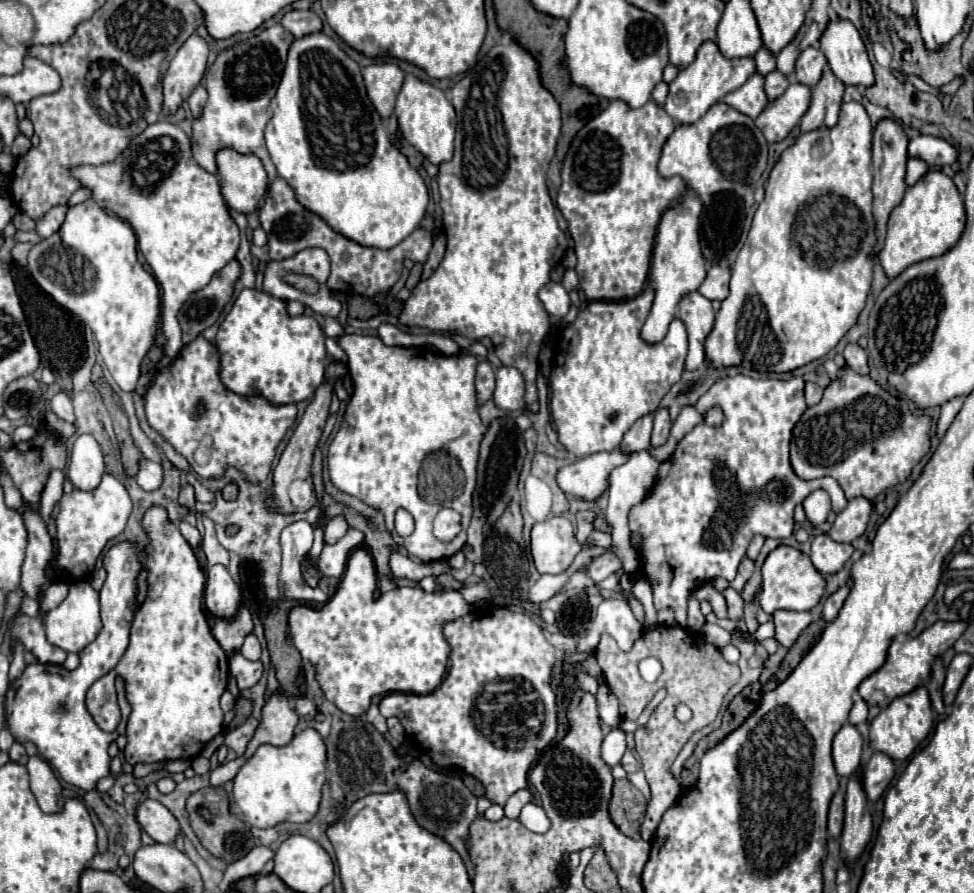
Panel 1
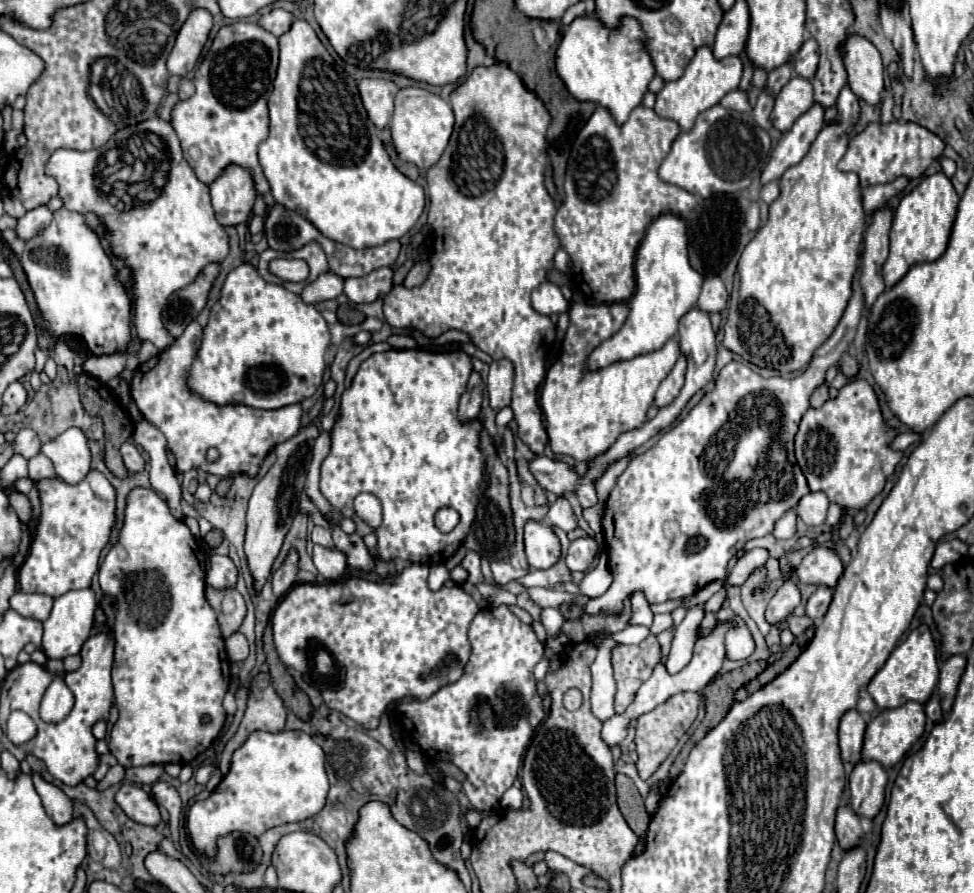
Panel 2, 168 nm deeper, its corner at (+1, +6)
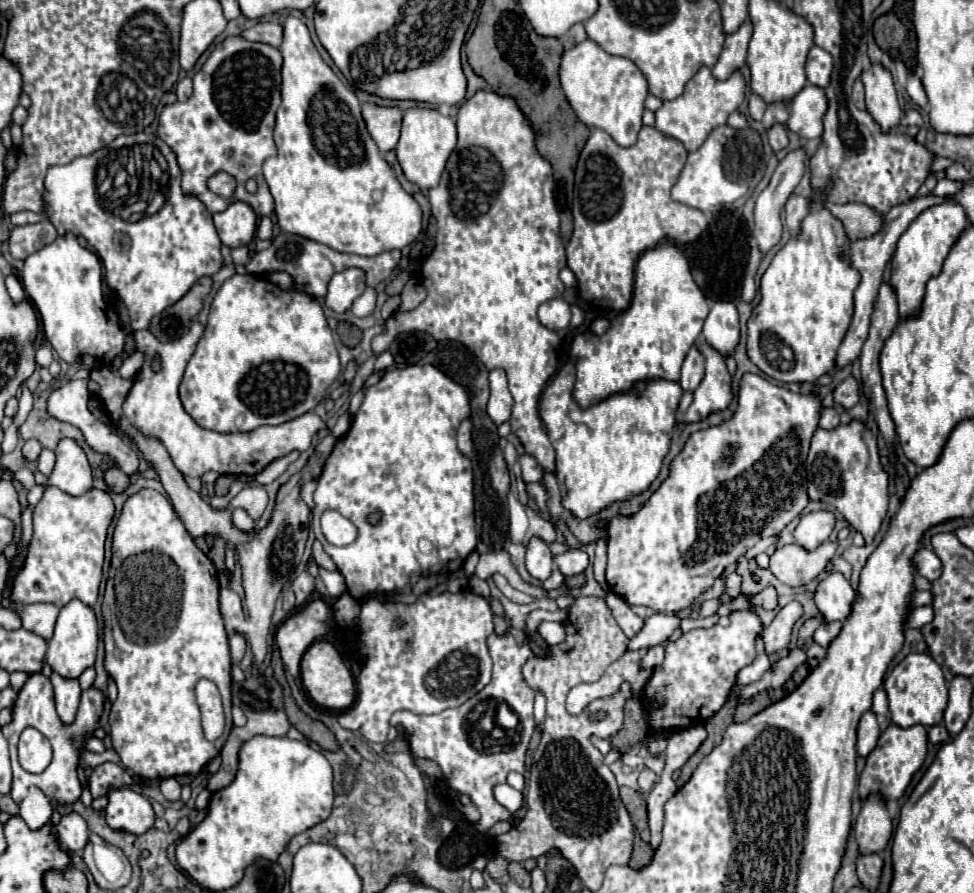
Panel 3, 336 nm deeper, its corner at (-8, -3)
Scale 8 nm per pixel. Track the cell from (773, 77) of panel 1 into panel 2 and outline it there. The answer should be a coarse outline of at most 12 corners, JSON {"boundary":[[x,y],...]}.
{"boundary":[[762,89],[754,107],[754,119],[762,129],[770,123],[774,97]]}

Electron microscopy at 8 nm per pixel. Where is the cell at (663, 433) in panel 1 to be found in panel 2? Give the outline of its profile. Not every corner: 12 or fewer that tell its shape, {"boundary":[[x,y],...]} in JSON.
{"boundary":[[680,355],[670,375],[658,387],[658,407],[678,397],[686,375],[686,357]]}

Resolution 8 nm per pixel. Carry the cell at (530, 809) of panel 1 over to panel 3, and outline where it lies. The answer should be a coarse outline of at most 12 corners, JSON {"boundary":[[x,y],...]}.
{"boundary":[[509,784],[495,786],[493,794],[511,814],[523,806],[523,794]]}

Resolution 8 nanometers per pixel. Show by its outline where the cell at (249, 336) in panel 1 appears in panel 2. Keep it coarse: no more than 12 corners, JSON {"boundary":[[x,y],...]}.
{"boundary":[[228,273],[186,387],[280,409],[312,397],[328,325],[314,305]]}

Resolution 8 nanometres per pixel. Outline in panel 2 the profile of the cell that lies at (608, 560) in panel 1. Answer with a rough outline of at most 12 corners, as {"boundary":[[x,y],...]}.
{"boundary":[[596,541],[570,543],[564,561],[570,571],[584,571],[598,555]]}

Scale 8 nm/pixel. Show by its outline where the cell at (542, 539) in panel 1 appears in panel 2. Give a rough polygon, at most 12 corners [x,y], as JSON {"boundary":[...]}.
{"boundary":[[528,521],[524,551],[530,569],[548,569],[560,559],[550,527]]}

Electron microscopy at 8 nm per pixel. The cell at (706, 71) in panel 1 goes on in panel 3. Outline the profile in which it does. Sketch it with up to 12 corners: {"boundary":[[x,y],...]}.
{"boundary":[[703,66],[655,128],[693,152],[739,108],[739,70],[717,80]]}

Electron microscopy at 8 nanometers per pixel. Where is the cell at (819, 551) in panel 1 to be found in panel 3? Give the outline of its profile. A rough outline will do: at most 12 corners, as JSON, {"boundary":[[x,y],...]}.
{"boundary":[[843,574],[819,580],[813,596],[825,622],[851,614],[855,590]]}

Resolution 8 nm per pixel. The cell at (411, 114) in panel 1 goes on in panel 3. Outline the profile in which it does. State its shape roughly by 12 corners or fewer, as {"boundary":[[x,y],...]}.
{"boundary":[[409,108],[395,152],[407,180],[439,184],[457,144],[451,116]]}

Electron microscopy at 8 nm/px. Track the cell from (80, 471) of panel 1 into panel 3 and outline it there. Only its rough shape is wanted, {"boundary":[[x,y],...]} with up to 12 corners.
{"boundary":[[71,438],[57,444],[49,486],[73,496],[93,486],[81,446]]}

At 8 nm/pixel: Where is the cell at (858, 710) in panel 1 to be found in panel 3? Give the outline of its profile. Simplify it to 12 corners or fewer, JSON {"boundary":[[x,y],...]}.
{"boundary":[[883,688],[873,694],[871,710],[877,716],[885,716],[887,694]]}

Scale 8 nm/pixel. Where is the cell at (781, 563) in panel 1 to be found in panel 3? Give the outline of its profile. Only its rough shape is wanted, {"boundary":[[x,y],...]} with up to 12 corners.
{"boundary":[[791,602],[763,630],[767,654],[787,648],[803,606]]}

